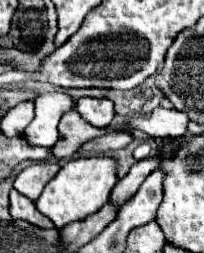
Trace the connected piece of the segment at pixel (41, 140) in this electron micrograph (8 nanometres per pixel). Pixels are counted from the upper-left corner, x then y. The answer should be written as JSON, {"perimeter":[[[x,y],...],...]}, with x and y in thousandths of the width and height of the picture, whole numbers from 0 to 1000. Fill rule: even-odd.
{"perimeter":[[[225,368],[176,391],[176,462],[118,518],[118,549],[157,581],[265,581],[284,557],[284,478],[304,447],[363,423],[363,399],[314,368]]]}

